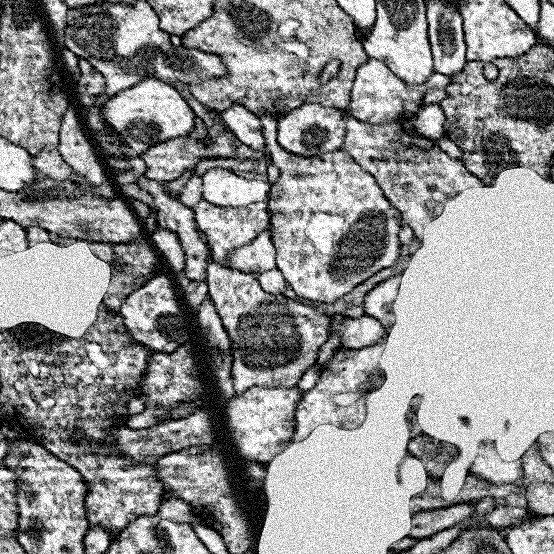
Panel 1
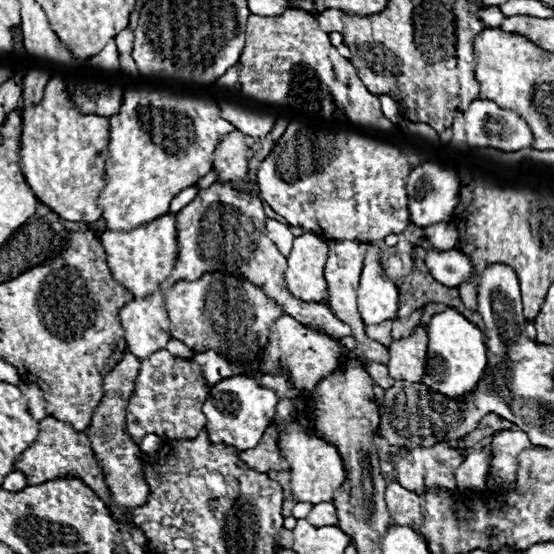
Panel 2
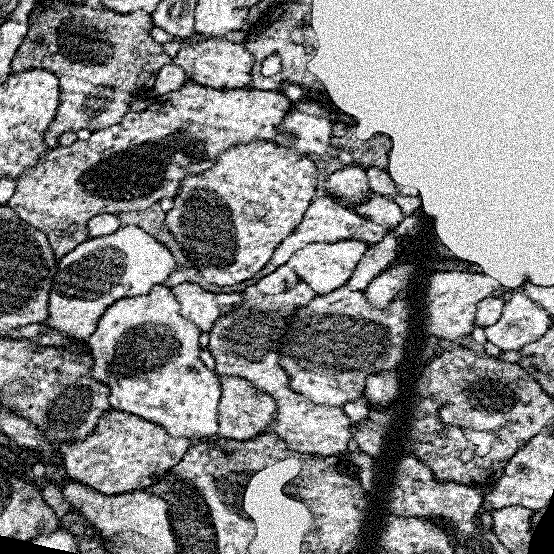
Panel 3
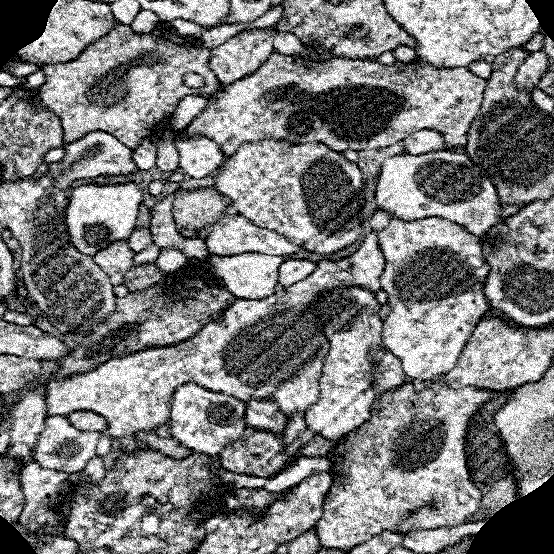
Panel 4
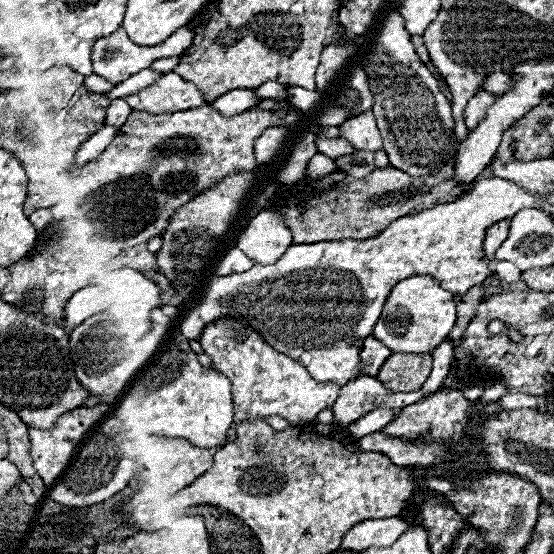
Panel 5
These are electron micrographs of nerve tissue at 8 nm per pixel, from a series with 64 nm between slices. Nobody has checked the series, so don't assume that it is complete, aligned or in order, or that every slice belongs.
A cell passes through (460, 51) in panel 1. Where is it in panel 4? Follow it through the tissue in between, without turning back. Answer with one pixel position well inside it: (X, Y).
(250, 0)

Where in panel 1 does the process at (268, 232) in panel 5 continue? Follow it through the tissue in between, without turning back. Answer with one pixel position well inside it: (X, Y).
(258, 257)

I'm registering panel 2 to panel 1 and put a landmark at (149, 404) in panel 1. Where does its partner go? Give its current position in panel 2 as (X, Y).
(151, 427)

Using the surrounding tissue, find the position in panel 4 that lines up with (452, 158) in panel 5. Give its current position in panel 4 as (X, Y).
(68, 336)

